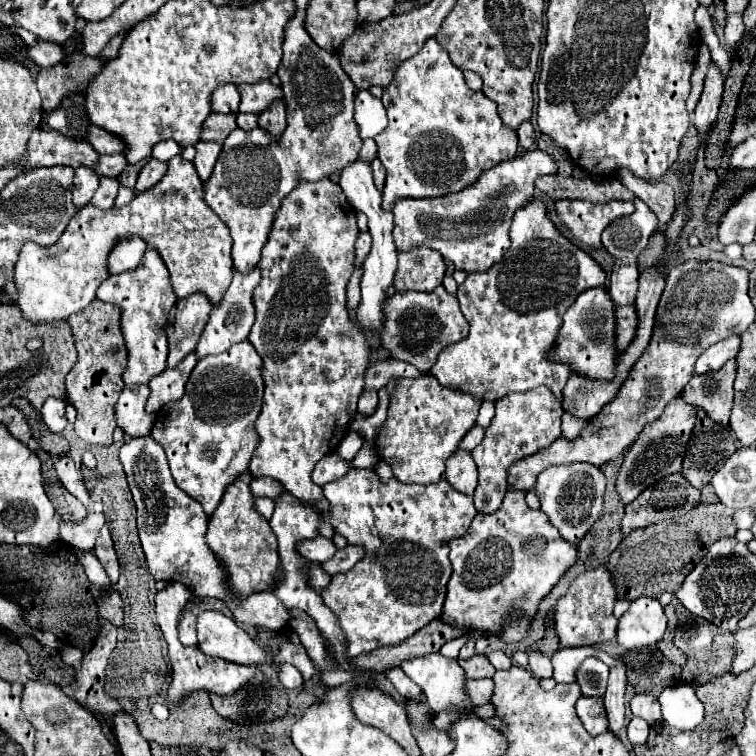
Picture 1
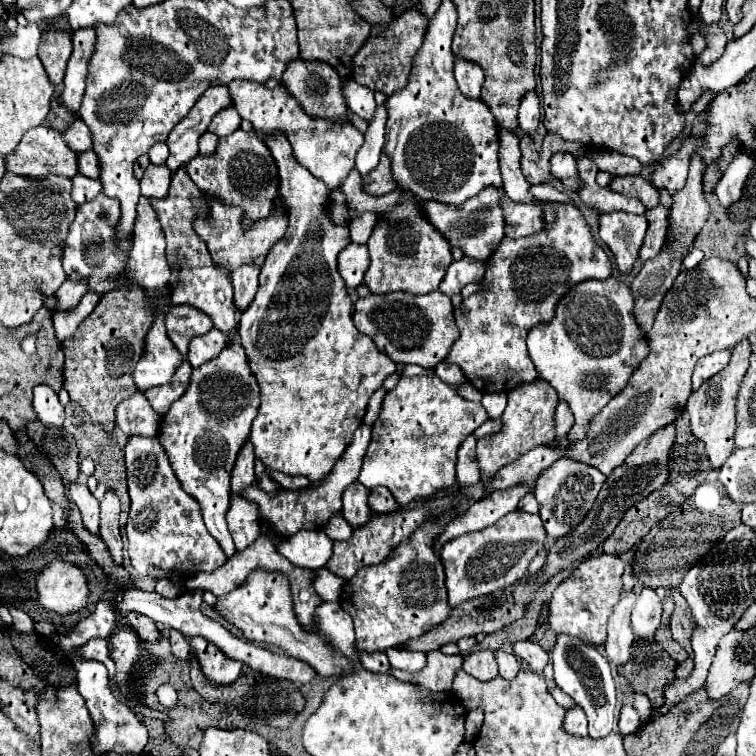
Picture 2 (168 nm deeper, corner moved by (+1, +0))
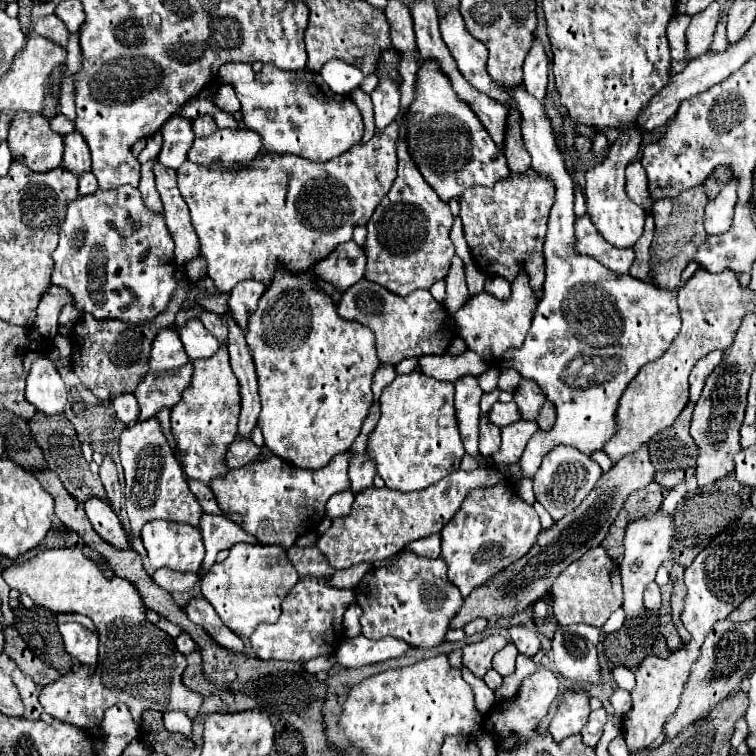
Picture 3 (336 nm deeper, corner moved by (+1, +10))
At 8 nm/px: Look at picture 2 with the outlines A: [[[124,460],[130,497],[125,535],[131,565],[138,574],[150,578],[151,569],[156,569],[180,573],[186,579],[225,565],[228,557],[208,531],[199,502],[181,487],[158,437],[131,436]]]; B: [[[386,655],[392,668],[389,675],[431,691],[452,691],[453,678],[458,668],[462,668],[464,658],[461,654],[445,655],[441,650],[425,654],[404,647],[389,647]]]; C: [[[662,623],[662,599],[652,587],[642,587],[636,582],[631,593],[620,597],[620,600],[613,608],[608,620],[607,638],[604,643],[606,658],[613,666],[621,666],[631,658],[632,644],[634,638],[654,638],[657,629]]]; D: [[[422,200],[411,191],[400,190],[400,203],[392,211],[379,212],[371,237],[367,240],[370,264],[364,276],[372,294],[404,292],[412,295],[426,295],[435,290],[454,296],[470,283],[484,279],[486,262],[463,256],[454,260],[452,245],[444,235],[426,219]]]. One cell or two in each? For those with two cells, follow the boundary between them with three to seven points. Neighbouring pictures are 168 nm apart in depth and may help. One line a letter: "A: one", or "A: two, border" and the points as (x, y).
A: one
B: two, border (426, 654), (424, 665), (414, 673), (395, 668), (392, 669)
C: two, border (642, 587), (630, 614), (631, 626), (635, 636)
D: two, border (453, 259), (448, 265), (445, 275), (440, 280), (438, 289)

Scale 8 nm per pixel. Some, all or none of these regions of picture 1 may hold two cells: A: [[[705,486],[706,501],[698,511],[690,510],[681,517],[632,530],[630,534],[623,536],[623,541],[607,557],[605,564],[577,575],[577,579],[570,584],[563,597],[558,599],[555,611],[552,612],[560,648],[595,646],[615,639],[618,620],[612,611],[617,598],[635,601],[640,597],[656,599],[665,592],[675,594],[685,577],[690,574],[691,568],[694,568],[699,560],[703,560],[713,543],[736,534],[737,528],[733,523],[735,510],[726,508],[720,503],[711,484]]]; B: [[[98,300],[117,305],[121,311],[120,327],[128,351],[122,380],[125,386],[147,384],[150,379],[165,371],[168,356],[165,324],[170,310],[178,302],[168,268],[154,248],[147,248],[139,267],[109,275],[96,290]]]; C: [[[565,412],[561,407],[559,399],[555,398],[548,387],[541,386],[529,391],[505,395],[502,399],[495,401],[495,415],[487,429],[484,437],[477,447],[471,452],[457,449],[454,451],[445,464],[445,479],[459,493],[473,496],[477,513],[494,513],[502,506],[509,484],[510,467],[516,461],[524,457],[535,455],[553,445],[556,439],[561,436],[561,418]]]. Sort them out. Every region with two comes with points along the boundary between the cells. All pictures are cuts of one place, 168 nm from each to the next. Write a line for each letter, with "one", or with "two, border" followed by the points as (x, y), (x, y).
A: two, border (605, 564), (604, 566), (609, 573), (617, 597)
B: one
C: two, border (471, 452), (470, 456), (474, 461), (478, 474), (473, 495)

